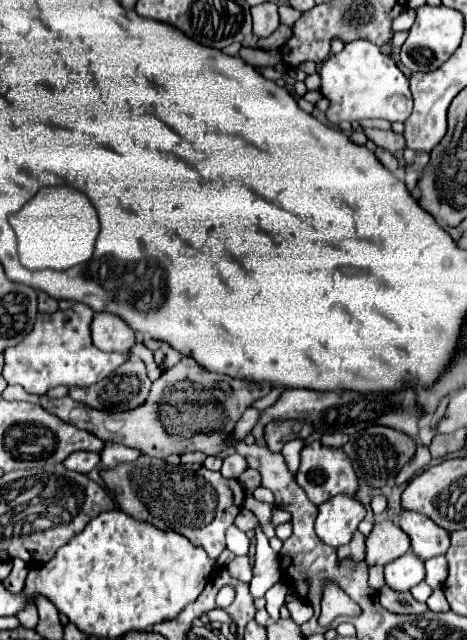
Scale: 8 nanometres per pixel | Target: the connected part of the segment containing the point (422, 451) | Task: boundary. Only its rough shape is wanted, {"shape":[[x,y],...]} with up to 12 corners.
{"shape":[[418,442],[414,458],[404,466],[406,478],[422,470],[432,458],[428,446]]}

